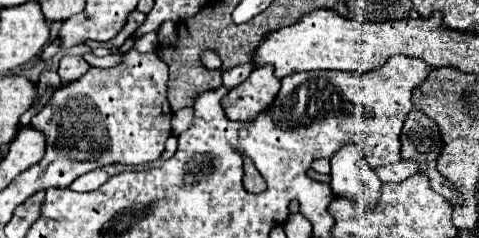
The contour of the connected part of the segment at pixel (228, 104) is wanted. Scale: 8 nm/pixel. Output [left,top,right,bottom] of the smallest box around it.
[221,66,281,120]

